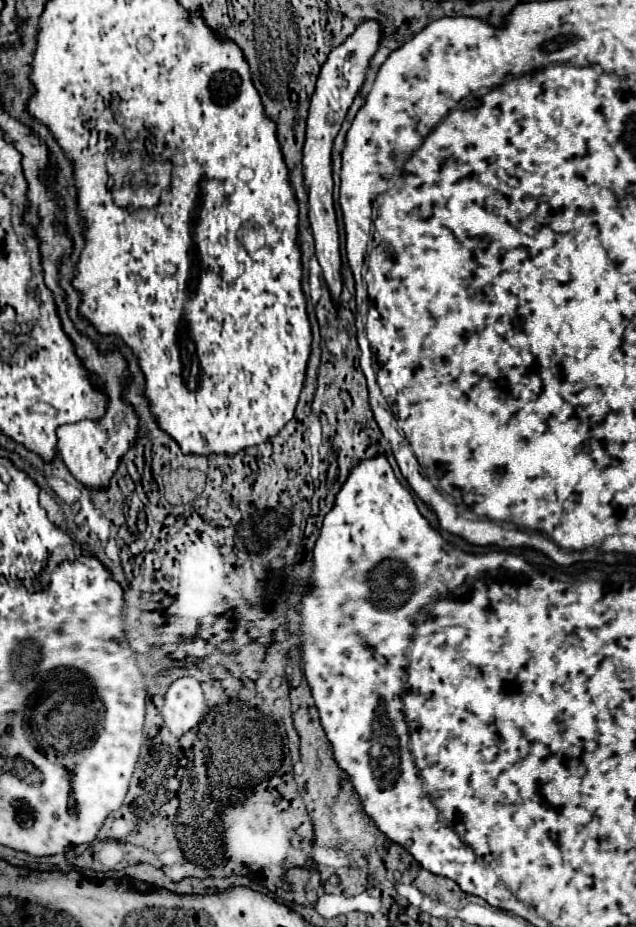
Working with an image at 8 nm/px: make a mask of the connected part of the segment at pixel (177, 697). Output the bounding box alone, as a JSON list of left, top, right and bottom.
[163,676,205,736]

